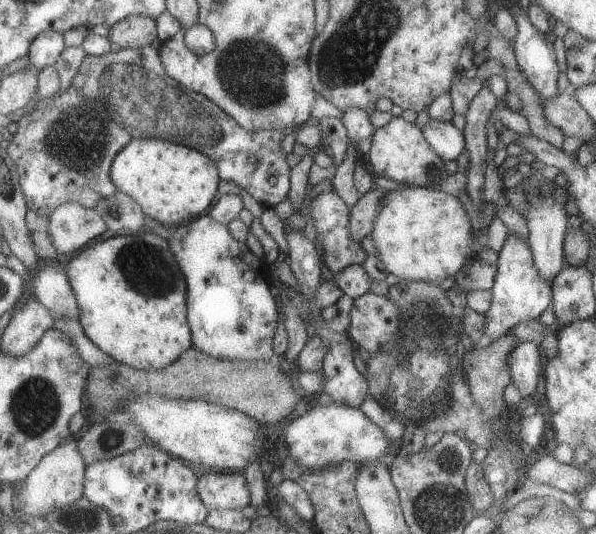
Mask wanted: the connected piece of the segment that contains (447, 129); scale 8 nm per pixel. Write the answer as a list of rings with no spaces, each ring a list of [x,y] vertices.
[[[430,120],[424,127],[424,135],[430,145],[446,161],[458,159],[467,149],[467,141],[463,130],[458,129],[451,122]]]

